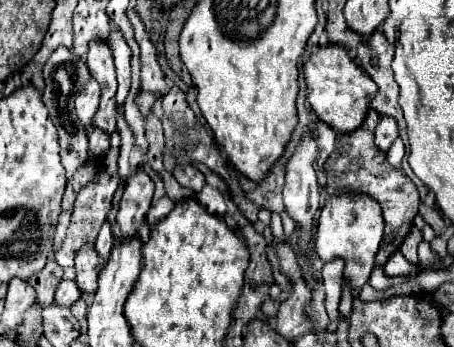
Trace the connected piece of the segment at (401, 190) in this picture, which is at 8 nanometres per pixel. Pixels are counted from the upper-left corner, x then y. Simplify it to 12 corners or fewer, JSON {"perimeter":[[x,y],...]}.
{"perimeter":[[380,114],[340,134],[326,160],[328,192],[378,200],[384,264],[406,238],[420,198],[374,144]]}

